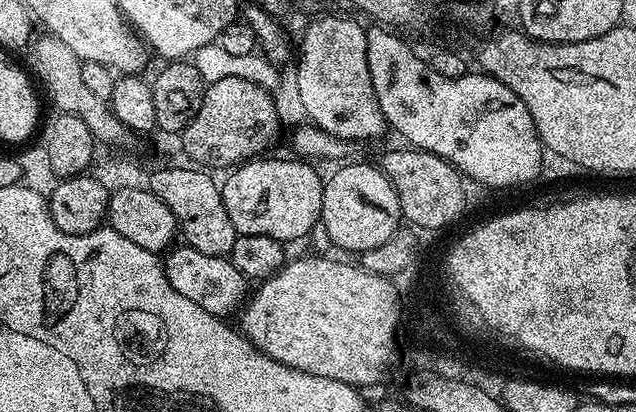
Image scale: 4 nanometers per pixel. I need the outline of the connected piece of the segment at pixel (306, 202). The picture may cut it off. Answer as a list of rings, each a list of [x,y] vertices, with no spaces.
[[[258,158],[234,167],[220,185],[227,218],[238,234],[267,234],[282,242],[301,240],[318,227],[323,202],[323,176],[312,163],[300,158],[265,160]]]

